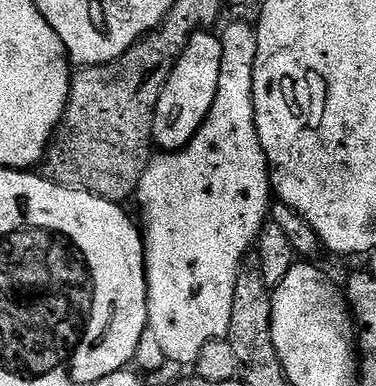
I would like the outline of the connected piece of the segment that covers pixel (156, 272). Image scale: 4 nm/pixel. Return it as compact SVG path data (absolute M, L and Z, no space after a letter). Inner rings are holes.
M232 22L220 32L222 42L222 67L218 74L218 94L214 94L214 106L210 106L210 114L202 122L198 134L186 147L178 152L164 152L153 155L148 161L148 169L142 174L142 182L136 189L135 199L140 200L140 208L144 211L142 219L142 235L144 237L144 262L148 270L148 326L154 331L167 363L195 365L198 354L202 354L202 346L206 342L214 342L227 337L230 330L230 314L234 310L234 286L245 263L244 255L253 251L261 230L270 216L270 201L273 199L272 182L268 170L268 159L262 150L262 142L258 138L256 119L254 118L254 62L257 61L257 34L255 27L249 22Z

